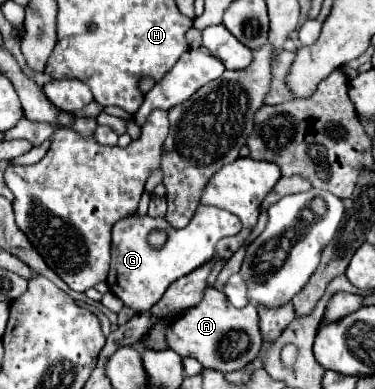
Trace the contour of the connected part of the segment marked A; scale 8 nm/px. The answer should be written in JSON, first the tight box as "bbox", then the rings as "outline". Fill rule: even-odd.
{"bbox":[166,287,262,373],"outline":[[[208,287],[204,291],[204,299],[196,307],[186,309],[180,317],[176,317],[170,323],[170,331],[166,331],[166,341],[170,349],[176,351],[180,357],[194,357],[206,369],[216,369],[220,373],[238,371],[258,355],[258,349],[262,345],[262,333],[258,327],[258,311],[254,305],[236,309],[234,305],[230,305],[230,301],[220,289]],[[232,337],[246,337],[248,347],[236,349],[232,343],[234,341]],[[228,341],[230,341],[230,347],[228,347]]]}

